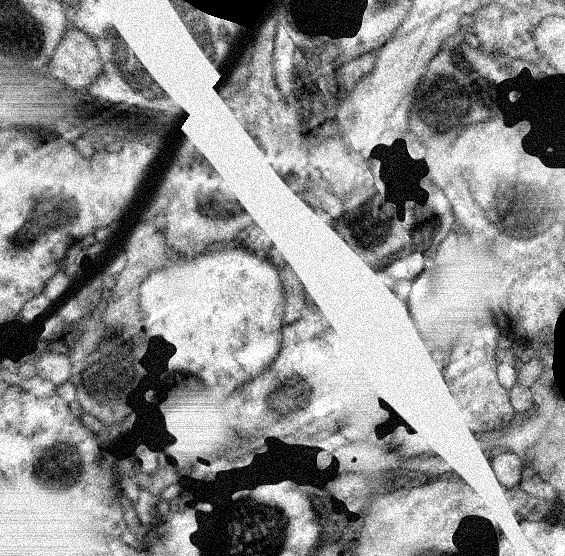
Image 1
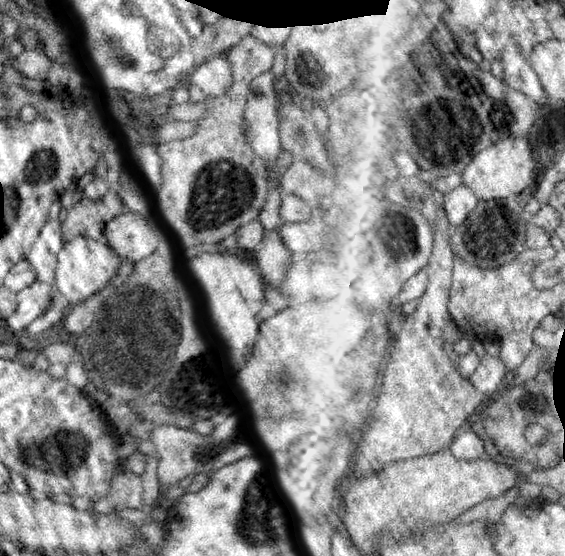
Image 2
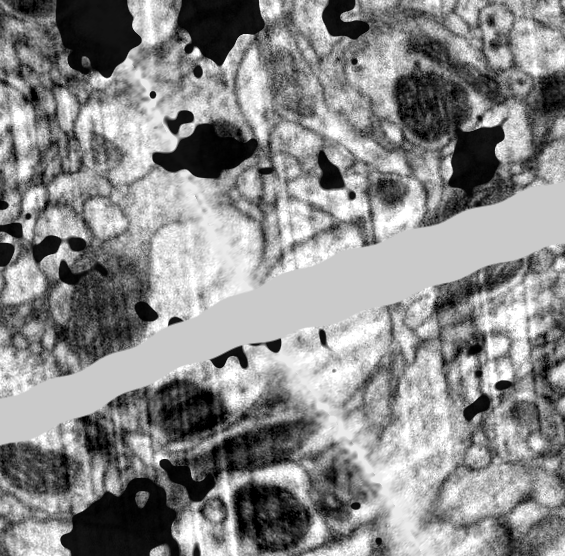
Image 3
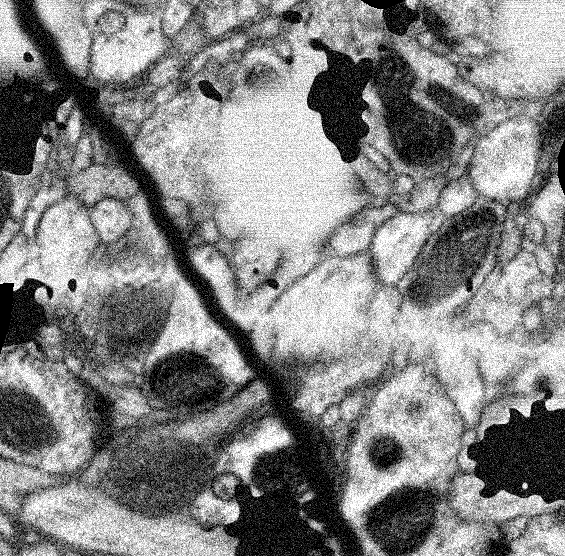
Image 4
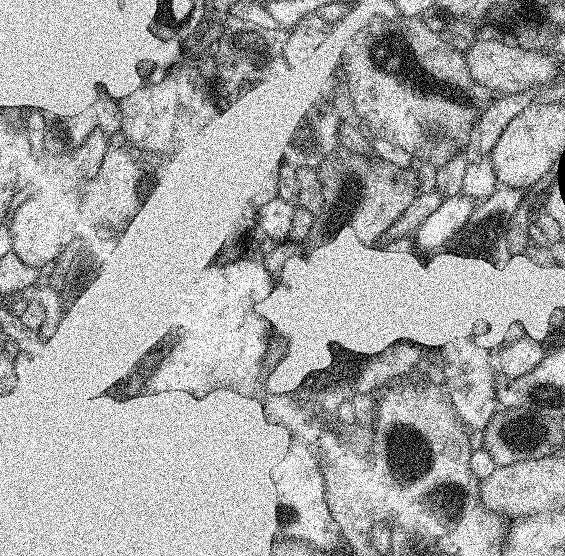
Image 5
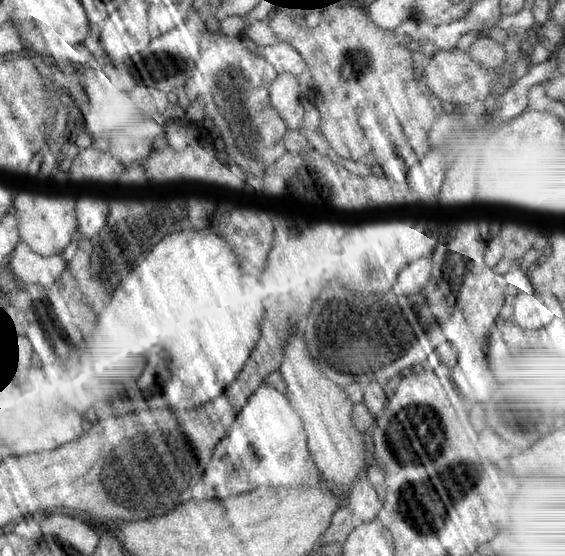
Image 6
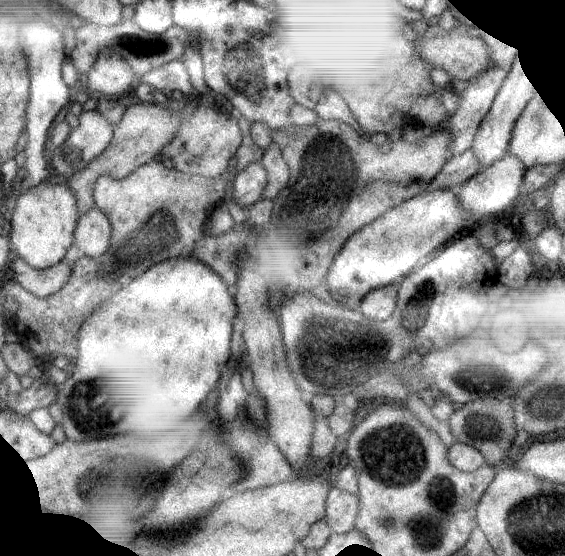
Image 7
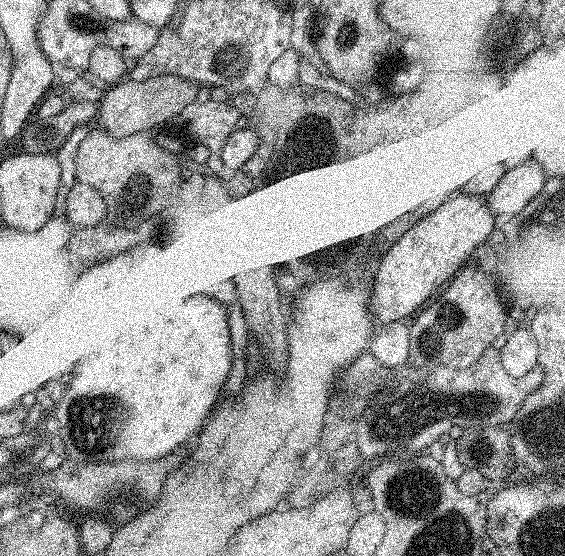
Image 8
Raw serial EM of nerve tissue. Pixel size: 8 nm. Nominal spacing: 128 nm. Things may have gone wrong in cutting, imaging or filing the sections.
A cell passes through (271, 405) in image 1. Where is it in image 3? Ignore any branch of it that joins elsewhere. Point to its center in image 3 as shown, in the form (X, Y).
(337, 344)

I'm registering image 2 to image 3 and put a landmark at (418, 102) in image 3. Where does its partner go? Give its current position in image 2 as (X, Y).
(424, 124)

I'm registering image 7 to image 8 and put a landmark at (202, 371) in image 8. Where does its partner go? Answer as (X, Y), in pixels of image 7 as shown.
(199, 365)

